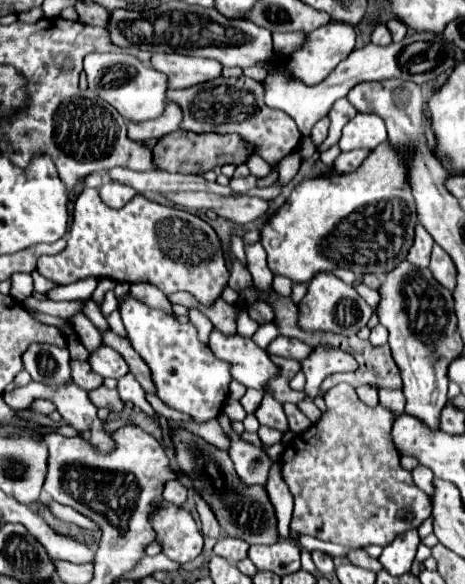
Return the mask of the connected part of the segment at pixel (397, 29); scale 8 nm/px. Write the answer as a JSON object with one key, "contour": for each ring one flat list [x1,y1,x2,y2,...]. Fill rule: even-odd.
{"contour":[[391,19,391,21,387,21,387,27,389,27,391,35,393,35,393,41,397,41,397,39,403,39,403,37,405,37,405,33,407,33,407,27,405,27,405,23,401,23,399,19]]}

